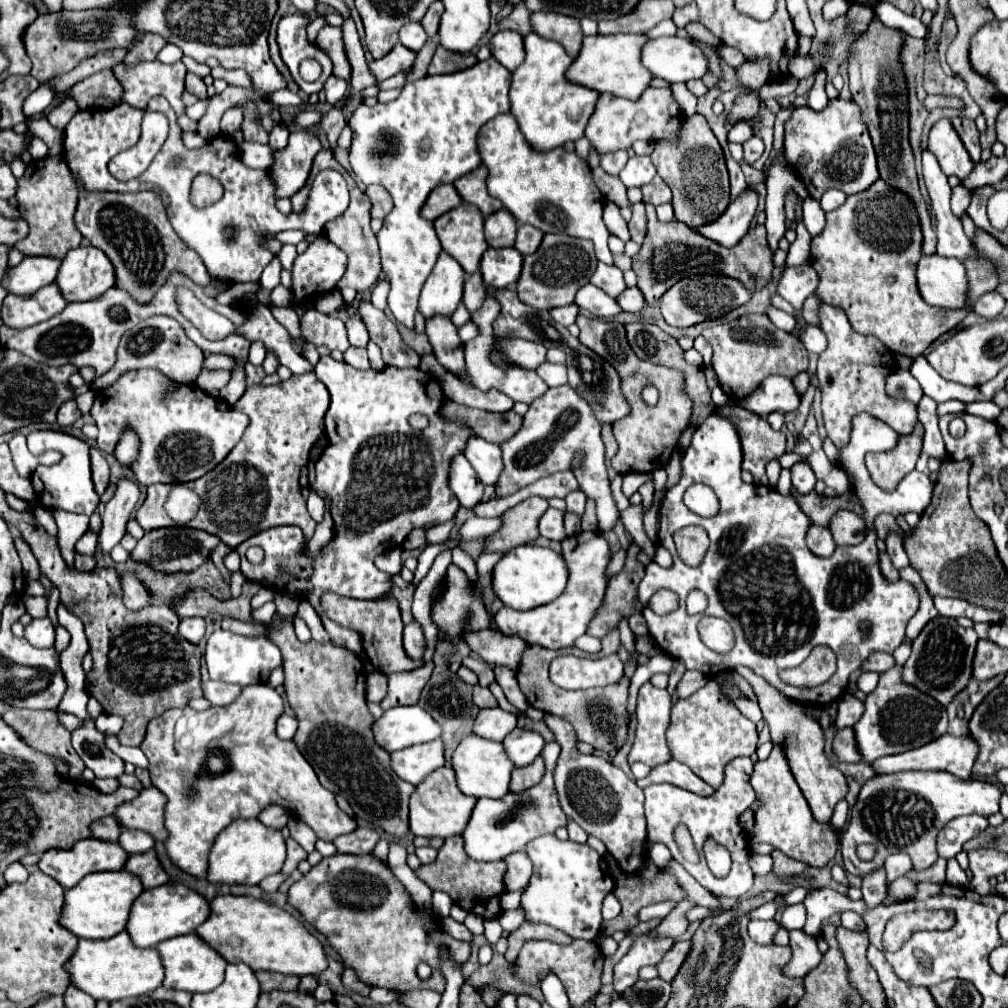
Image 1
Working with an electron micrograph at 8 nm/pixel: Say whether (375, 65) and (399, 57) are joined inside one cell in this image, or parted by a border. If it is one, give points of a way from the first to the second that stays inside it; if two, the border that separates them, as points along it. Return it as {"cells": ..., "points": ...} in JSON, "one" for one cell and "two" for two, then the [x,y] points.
{"cells":"one","points":[[387,67]]}

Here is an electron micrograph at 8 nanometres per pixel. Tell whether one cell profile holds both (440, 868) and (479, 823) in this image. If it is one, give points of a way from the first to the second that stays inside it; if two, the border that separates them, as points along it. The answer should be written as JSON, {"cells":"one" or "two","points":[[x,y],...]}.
{"cells":"two","points":[[462,835],[463,841],[465,842],[466,852],[468,853],[468,856],[470,856],[470,858],[484,862],[505,861]]}

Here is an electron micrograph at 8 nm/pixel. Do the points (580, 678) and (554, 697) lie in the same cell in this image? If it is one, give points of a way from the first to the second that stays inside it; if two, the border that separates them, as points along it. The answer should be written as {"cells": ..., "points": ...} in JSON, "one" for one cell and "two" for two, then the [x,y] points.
{"cells":"two","points":[[558,656],[550,664],[549,675],[554,684],[566,690],[606,687],[618,683],[625,676]]}

